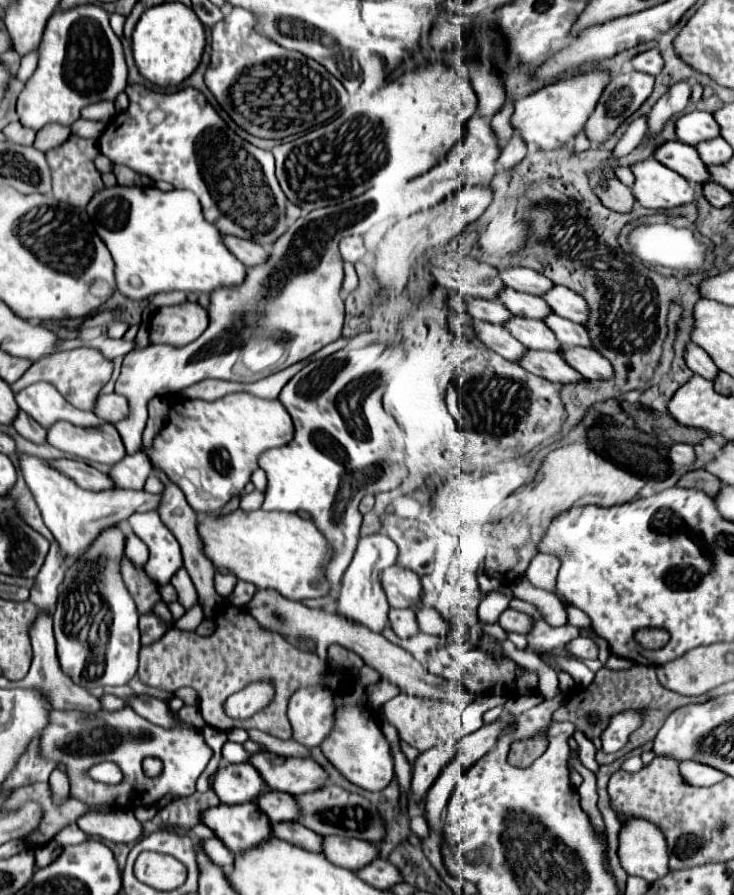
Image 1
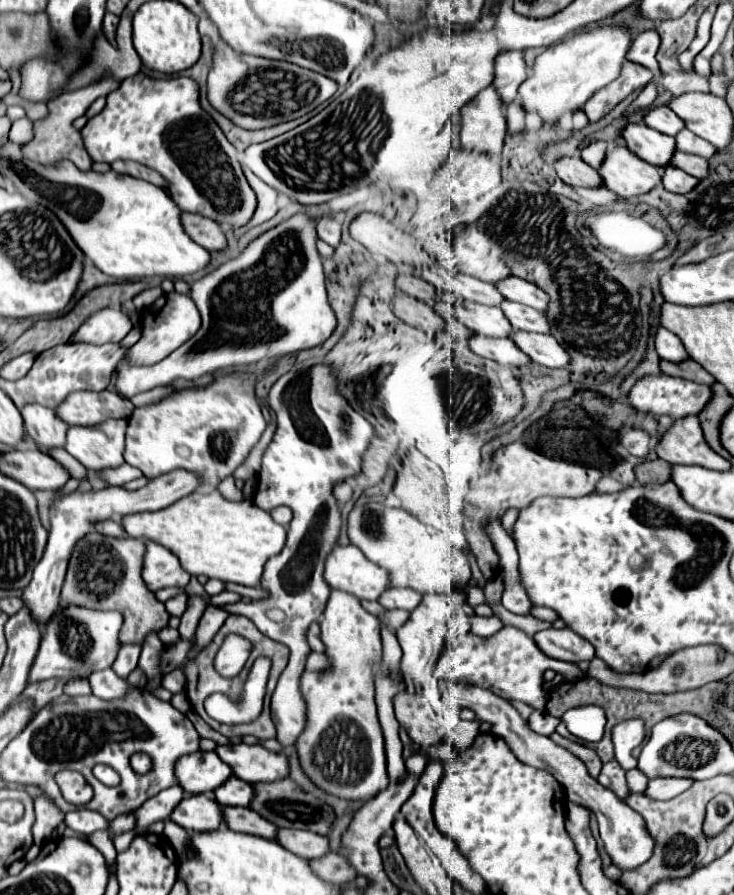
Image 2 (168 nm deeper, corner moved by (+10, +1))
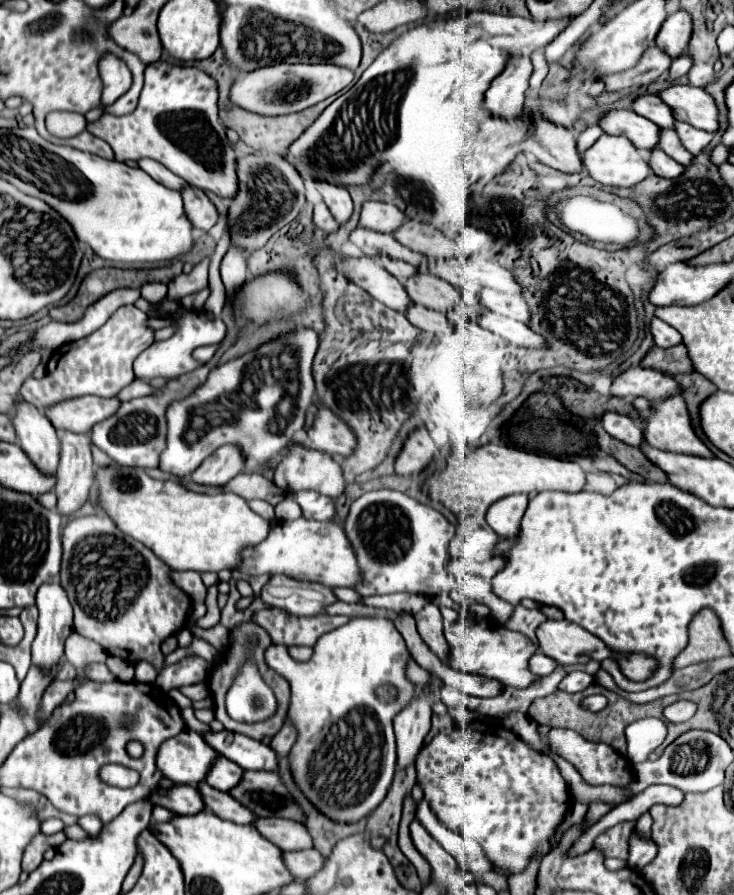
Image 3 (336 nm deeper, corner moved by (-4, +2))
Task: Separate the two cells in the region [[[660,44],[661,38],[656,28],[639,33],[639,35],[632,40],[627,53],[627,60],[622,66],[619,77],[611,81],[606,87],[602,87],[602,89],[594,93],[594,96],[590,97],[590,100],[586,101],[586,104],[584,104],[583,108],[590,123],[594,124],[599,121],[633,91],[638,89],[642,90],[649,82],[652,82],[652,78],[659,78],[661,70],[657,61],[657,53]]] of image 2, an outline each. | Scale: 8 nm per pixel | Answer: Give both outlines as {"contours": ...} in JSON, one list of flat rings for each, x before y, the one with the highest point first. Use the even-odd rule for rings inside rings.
{"contours":[[[656,28,639,33,639,35,632,40,627,53,627,60,644,65,644,67,651,70,653,78,659,78,661,70,657,61,657,53,660,44,661,38]],[[626,60,619,77,594,93,594,96,584,104,583,108,589,122,594,124,599,121,633,91,646,87,649,82,652,82,652,78,650,69]]]}

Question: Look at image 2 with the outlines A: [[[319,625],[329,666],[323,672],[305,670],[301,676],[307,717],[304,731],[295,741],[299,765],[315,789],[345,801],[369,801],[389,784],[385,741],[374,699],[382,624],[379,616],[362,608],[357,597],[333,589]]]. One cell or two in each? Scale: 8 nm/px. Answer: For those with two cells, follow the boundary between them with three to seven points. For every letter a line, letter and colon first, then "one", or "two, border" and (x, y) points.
A: one

